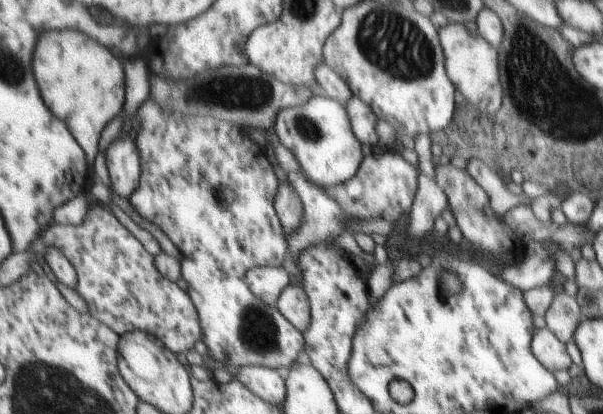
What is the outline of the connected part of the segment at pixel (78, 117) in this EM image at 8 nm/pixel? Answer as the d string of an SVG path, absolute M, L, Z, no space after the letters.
M49 31L41 37L37 49L37 79L53 113L73 127L89 161L95 165L107 123L119 117L127 103L127 71L123 61L83 31Z

